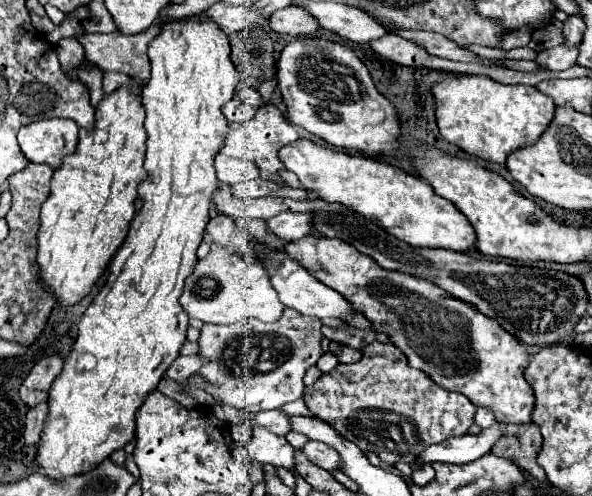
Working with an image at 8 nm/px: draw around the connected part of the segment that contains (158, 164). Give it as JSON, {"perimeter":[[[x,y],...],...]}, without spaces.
{"perimeter":[[[200,16],[166,20],[162,32],[148,44],[148,58],[152,76],[142,90],[142,104],[146,108],[144,128],[148,134],[144,168],[148,176],[138,186],[142,208],[110,264],[106,286],[86,308],[64,370],[48,392],[50,414],[38,446],[38,462],[52,478],[88,472],[134,438],[136,410],[146,400],[146,394],[156,390],[186,342],[188,314],[178,300],[184,290],[184,280],[198,262],[196,250],[204,240],[204,228],[210,220],[210,198],[218,186],[214,154],[222,148],[228,132],[228,122],[220,108],[234,96],[240,76],[230,60],[226,32],[214,20],[200,20]]]}

